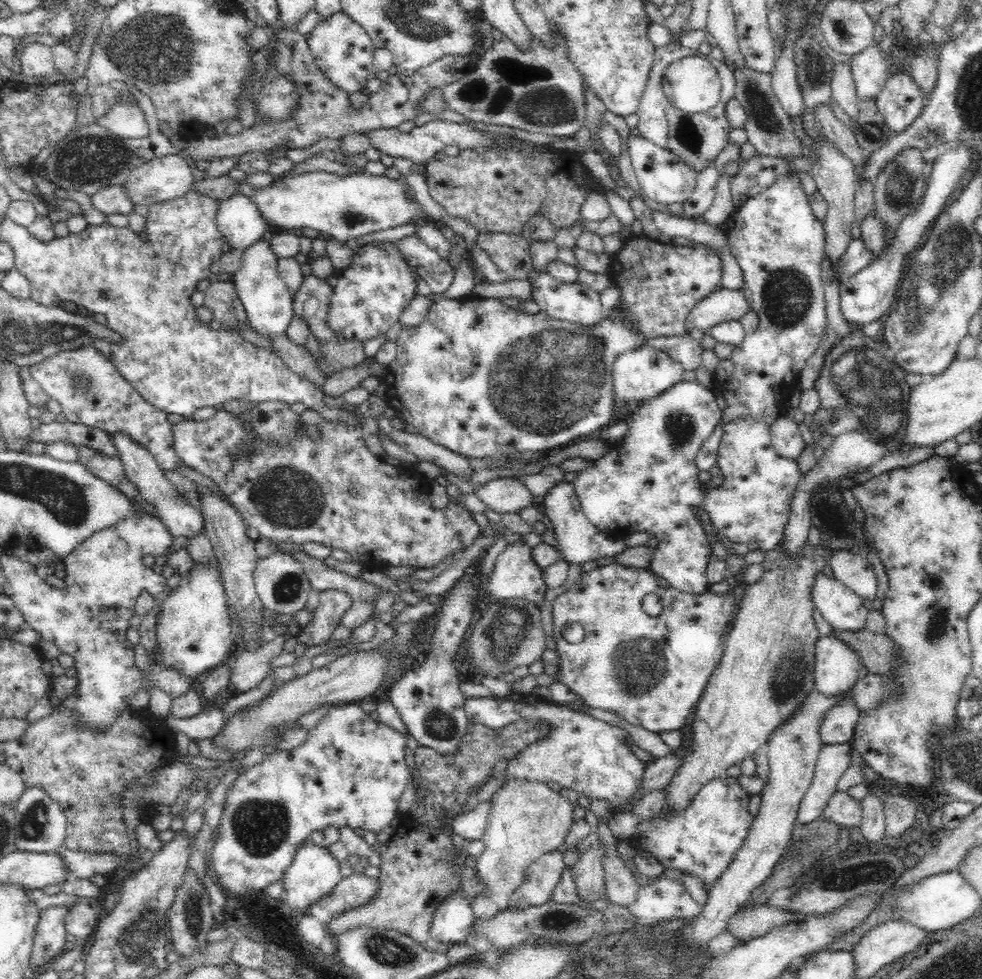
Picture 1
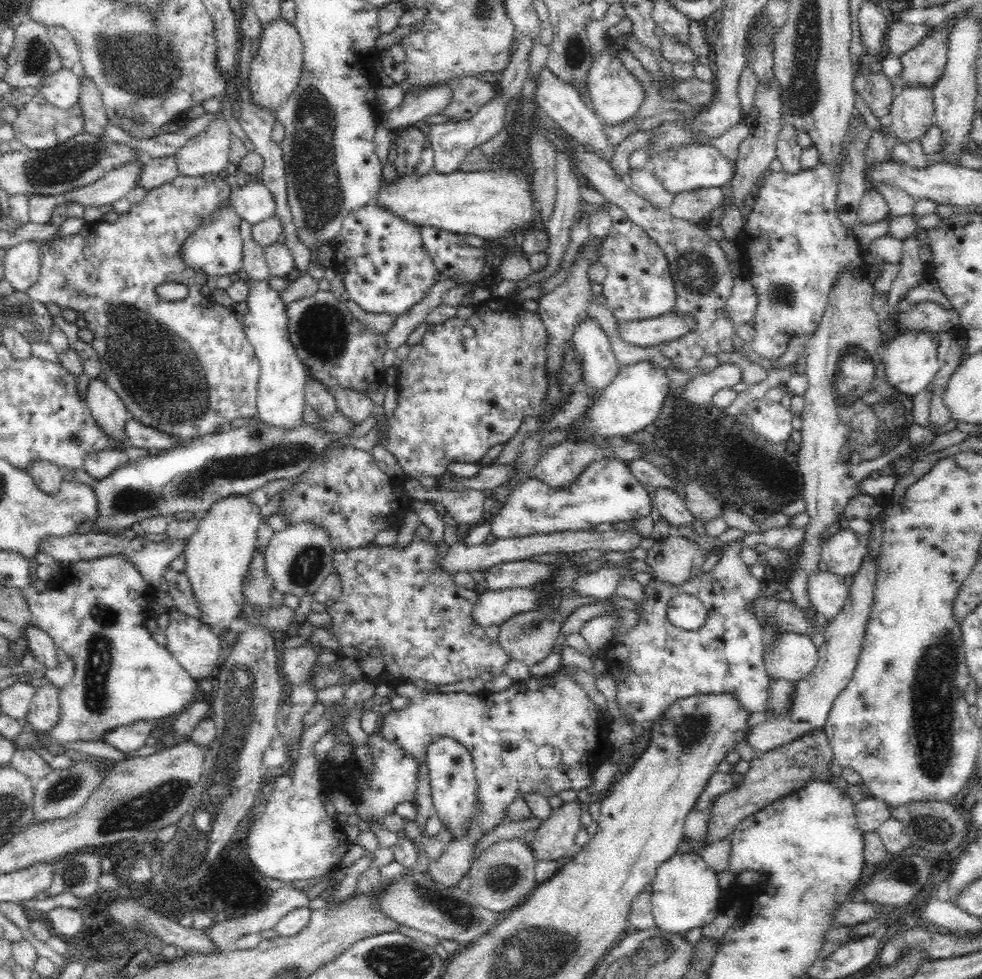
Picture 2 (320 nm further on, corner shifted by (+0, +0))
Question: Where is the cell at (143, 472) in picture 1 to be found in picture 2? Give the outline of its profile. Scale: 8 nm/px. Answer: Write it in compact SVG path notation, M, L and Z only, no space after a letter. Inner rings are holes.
M90 378L85 394L85 404L90 410L91 416L103 428L104 432L114 440L124 438L124 424L130 418L127 407L117 393L107 385L104 380Z

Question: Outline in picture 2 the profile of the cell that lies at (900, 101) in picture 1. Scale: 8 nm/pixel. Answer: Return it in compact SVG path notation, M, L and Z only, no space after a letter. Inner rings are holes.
M949 23L933 27L914 48L900 57L904 65L902 85L933 86L944 74L949 49Z

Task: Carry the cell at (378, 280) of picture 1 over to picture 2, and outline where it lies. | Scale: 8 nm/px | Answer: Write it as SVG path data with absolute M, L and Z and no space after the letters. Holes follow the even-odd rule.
M370 202L354 210L343 220L338 236L330 242L334 251L334 267L344 276L344 285L350 299L364 311L401 315L420 303L435 284L435 265L428 249L424 248L421 227L412 224L391 210Z

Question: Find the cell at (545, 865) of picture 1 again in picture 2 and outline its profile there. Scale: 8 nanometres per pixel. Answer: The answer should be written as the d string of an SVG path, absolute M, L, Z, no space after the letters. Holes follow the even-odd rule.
M575 800L552 809L551 816L531 832L531 848L537 860L564 861L566 851L575 844L575 836L582 829L581 802Z

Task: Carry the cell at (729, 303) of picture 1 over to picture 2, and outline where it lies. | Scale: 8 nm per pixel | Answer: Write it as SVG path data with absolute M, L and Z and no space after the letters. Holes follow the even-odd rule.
M667 313L647 320L624 320L617 322L620 338L638 347L656 347L680 339L696 329L695 318L679 318L676 313Z

